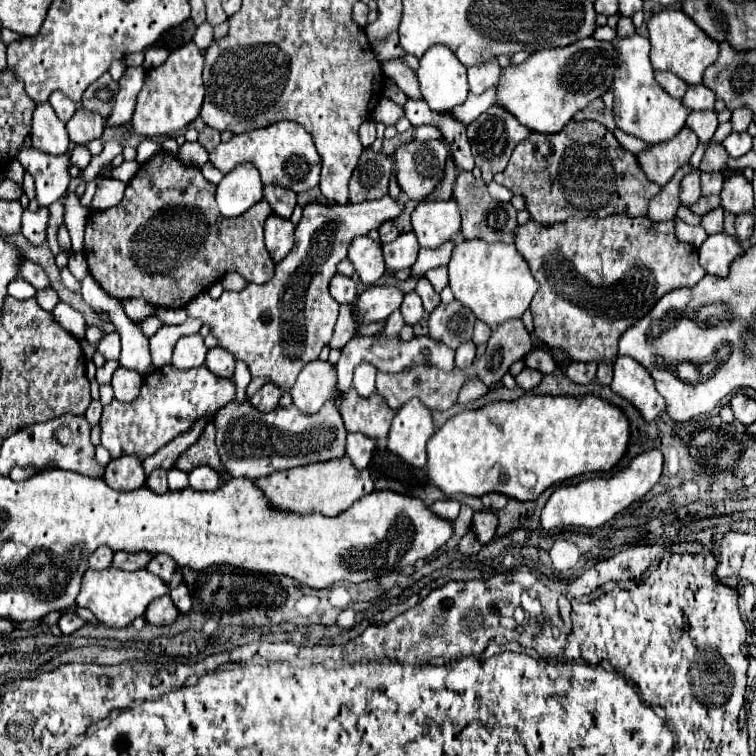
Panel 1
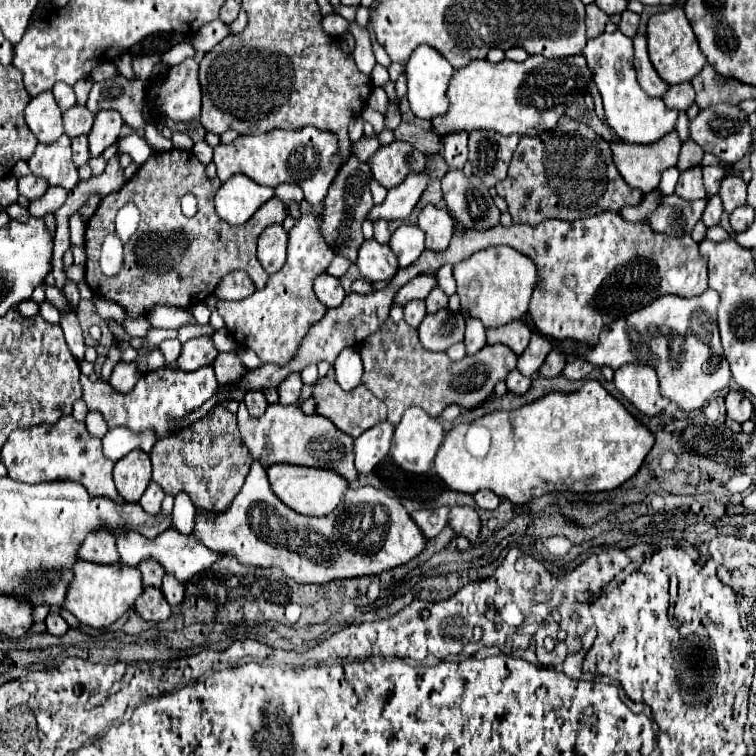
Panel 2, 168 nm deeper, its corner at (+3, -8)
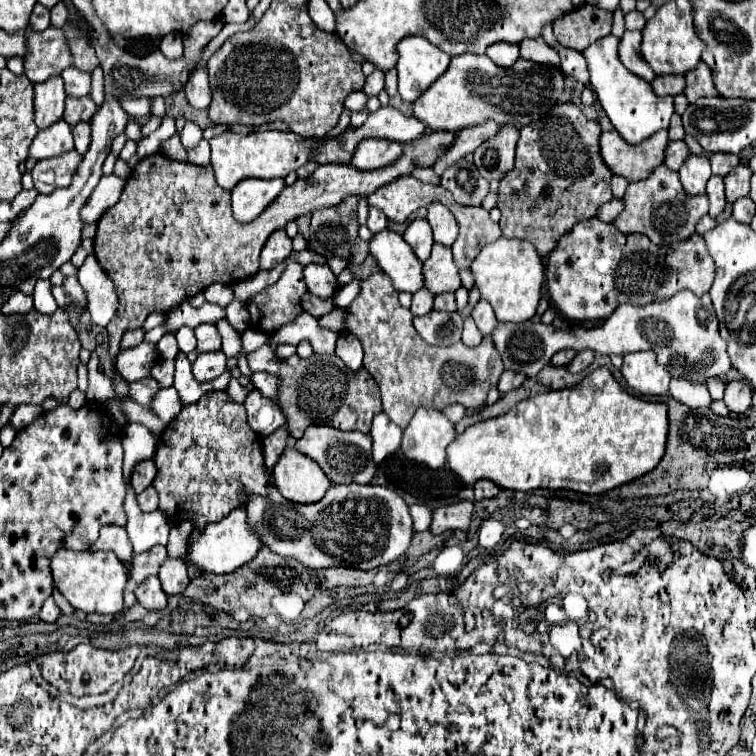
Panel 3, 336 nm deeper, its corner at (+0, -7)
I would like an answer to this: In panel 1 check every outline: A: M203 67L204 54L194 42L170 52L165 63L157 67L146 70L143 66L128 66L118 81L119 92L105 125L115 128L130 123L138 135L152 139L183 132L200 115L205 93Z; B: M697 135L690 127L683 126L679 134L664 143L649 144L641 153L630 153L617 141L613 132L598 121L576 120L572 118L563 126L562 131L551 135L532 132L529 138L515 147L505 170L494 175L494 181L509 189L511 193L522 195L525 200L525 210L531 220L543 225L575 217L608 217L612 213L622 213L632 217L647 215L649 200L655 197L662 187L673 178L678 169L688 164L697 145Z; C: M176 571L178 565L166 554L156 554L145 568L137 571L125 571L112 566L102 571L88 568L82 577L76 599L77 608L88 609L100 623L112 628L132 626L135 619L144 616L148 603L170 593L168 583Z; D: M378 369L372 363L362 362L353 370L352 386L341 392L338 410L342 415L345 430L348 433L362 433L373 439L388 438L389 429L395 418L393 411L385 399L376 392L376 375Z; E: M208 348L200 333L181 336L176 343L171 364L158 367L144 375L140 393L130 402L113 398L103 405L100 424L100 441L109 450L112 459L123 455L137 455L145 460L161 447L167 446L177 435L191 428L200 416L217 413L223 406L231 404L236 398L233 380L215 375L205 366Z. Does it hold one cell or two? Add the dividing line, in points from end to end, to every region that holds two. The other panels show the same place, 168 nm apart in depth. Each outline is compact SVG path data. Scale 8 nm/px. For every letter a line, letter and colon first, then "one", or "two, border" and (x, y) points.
A: two, border (146, 70), (137, 96), (130, 122)
B: two, border (636, 155), (635, 162), (642, 172), (661, 187)
C: two, border (143, 568), (153, 572), (167, 584)
D: two, border (352, 385), (361, 395), (368, 396), (375, 392)
E: two, border (171, 364), (182, 369), (204, 364)

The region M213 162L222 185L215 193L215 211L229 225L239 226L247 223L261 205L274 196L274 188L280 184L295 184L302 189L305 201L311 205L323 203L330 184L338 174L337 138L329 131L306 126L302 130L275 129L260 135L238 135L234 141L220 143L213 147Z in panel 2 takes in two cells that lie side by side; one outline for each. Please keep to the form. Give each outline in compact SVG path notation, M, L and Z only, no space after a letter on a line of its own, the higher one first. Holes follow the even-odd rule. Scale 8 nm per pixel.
M306 126L302 130L275 129L260 135L238 135L234 141L213 147L213 162L220 181L244 174L258 185L275 188L287 183L302 189L311 205L323 203L338 174L337 138L329 131Z
M236 174L222 182L215 193L215 211L229 225L244 225L272 196L274 188L258 185L247 175Z

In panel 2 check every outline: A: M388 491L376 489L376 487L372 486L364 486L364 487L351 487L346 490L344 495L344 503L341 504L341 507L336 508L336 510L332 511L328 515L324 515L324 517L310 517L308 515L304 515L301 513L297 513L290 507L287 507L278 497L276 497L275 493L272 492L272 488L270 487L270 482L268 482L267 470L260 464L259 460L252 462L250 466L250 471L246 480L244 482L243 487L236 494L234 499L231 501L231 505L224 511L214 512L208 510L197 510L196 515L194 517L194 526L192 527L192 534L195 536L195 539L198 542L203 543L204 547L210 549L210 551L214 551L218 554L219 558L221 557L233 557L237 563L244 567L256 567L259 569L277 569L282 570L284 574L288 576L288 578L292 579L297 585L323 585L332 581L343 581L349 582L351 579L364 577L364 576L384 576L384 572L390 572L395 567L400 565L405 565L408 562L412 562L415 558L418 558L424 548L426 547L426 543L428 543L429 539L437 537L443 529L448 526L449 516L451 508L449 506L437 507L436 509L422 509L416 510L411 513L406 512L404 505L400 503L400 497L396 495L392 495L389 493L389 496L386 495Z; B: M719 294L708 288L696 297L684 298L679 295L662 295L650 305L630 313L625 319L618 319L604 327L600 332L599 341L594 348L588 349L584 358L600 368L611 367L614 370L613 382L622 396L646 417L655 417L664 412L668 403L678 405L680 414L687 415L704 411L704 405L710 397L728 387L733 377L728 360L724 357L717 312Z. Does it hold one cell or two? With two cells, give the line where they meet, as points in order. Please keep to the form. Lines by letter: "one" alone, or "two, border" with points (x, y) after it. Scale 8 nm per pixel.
A: two, border (411, 515), (412, 520), (428, 540)
B: two, border (615, 372), (620, 366), (628, 362), (650, 365), (655, 371), (659, 391), (671, 401)

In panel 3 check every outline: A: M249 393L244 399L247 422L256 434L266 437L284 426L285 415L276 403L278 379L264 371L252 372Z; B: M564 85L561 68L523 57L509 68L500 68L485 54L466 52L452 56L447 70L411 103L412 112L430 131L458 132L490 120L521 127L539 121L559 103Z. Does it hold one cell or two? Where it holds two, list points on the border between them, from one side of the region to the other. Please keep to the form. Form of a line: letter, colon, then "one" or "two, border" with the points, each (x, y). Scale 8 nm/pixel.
A: two, border (250, 387), (263, 394), (275, 400)
B: one

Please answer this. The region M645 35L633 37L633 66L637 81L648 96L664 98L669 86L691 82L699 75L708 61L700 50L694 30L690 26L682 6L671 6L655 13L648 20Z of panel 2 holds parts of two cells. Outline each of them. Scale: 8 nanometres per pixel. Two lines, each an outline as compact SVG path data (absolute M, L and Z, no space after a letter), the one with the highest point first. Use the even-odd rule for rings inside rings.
M675 5L663 9L662 12L652 15L647 24L648 28L645 34L647 51L652 66L661 79L669 83L669 86L691 82L691 79L695 79L700 70L708 64L708 61L700 50L698 40L696 40L694 30L686 18L683 7Z
M645 35L633 37L633 66L637 81L644 92L651 97L664 98L669 83L664 82L664 79L661 79L654 66L652 66Z

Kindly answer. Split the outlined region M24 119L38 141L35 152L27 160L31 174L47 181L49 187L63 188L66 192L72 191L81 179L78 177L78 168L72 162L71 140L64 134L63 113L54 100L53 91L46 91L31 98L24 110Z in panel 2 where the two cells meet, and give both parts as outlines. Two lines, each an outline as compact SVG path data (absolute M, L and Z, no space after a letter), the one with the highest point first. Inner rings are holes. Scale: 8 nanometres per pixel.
M52 90L31 98L24 110L24 119L38 143L52 145L64 134L63 113L54 100Z
M66 134L52 145L38 143L35 152L27 160L32 175L47 181L49 187L72 191L81 179L71 156L71 140Z

